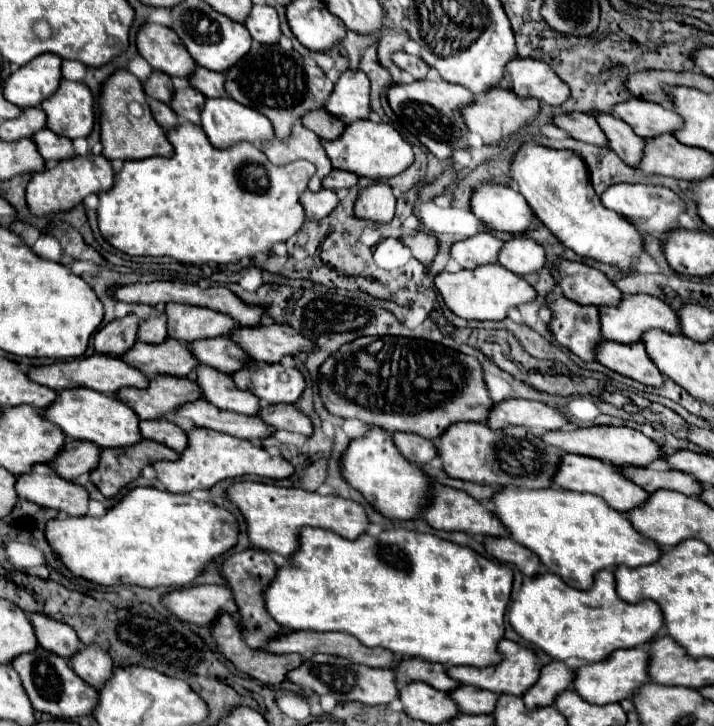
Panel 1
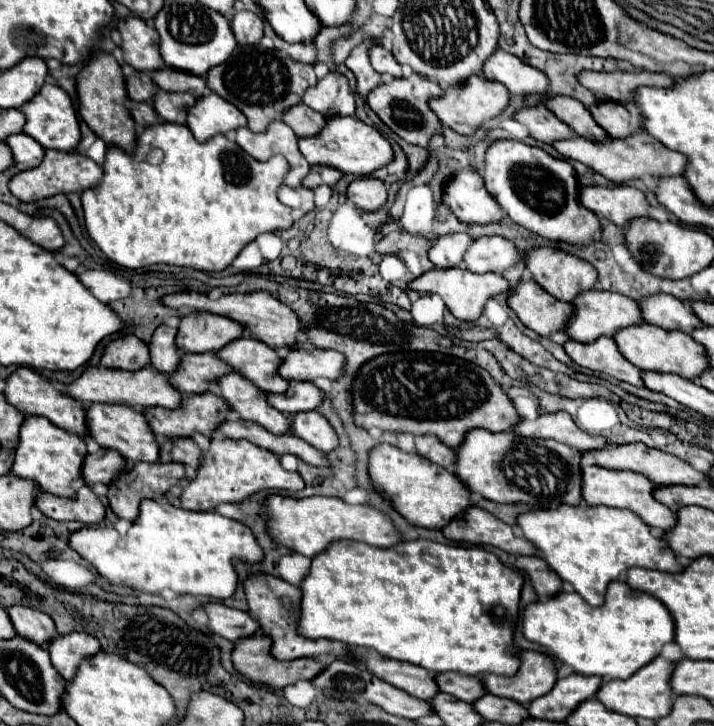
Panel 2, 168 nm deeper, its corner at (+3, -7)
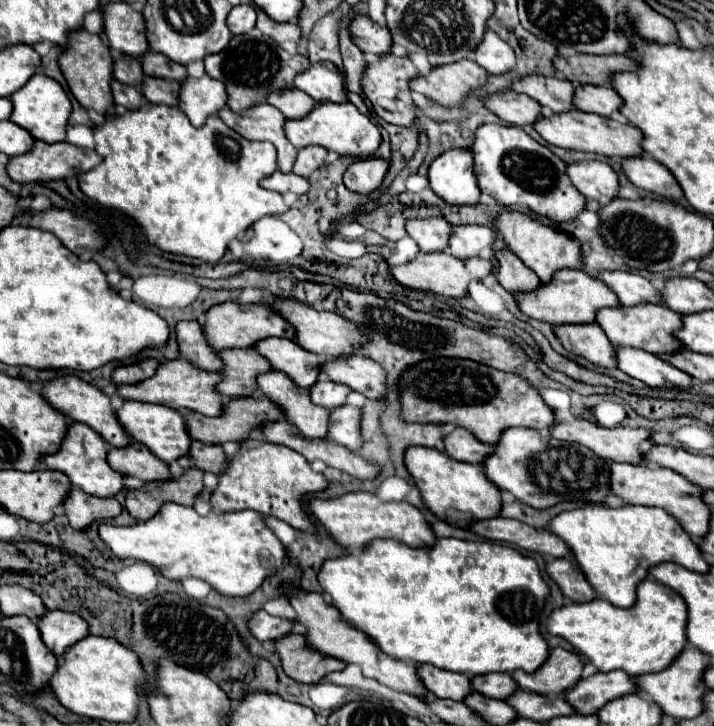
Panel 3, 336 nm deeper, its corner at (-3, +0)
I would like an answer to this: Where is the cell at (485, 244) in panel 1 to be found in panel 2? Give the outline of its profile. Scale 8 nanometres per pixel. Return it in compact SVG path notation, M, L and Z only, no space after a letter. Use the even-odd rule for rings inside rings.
M465 233L443 235L437 241L433 241L433 247L429 249L429 259L435 263L437 269L459 267L465 249L469 249L469 241L473 241L473 237Z

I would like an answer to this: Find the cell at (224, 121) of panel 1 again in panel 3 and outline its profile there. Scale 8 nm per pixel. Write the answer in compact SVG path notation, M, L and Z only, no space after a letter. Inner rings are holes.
M207 74L201 78L187 76L187 82L183 82L179 90L179 108L197 128L203 126L203 122L211 114L217 114L225 106L227 106L227 94L223 82L217 82Z

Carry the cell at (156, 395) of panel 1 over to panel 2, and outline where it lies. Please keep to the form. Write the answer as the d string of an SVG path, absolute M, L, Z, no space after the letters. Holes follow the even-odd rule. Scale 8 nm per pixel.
M213 393L183 395L181 407L147 407L143 409L153 433L157 437L189 437L195 431L211 435L215 427L227 417L227 403Z

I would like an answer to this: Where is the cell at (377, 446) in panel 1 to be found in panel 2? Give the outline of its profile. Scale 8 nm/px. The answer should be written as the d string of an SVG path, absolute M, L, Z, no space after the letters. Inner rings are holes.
M381 443L369 451L369 479L377 493L393 505L393 509L415 527L441 529L453 517L459 517L471 503L469 491L455 477L455 473L445 471L417 453L403 453L395 445Z

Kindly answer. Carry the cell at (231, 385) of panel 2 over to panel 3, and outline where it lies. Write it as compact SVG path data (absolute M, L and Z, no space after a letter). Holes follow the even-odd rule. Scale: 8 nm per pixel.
M267 372L259 376L259 392L271 402L279 404L287 420L299 428L307 438L325 438L329 430L329 408L315 406L311 402L309 390L303 390L287 378L283 372Z

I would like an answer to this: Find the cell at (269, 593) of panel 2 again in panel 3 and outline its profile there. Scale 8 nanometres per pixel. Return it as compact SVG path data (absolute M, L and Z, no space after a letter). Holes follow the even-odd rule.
M289 588L289 602L297 612L297 622L307 628L307 634L305 634L307 642L315 650L323 650L323 654L339 658L347 664L359 664L363 668L365 678L373 678L379 684L383 684L395 692L403 692L403 694L425 700L429 690L421 684L421 678L417 674L417 664L399 662L399 660L383 654L379 650L377 642L373 642L367 634L363 634L359 628L351 626L349 622L343 622L343 618L339 618L339 610L333 604L327 604L321 594L307 594L307 592Z

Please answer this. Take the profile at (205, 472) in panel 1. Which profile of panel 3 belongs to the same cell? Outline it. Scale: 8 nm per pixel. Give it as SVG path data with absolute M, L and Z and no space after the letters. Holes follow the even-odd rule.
M251 438L245 440L241 444L239 454L229 460L225 472L219 478L219 486L211 496L211 506L215 512L255 510L261 514L275 516L295 530L313 534L315 526L303 508L303 496L321 492L325 488L325 476L315 472L309 462L299 456L299 452L279 444L263 444L261 440Z

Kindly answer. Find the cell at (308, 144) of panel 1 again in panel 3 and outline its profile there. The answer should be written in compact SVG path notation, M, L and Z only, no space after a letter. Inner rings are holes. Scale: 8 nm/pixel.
M259 104L251 110L245 110L243 114L235 114L231 108L223 108L219 112L219 118L239 132L247 140L267 140L277 148L277 158L279 158L279 170L291 172L297 150L287 142L283 134L283 122L285 116L271 104Z

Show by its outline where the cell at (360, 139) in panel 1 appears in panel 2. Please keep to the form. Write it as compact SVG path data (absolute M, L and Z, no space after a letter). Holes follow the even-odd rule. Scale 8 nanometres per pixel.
M357 117L327 119L327 125L319 135L299 139L299 149L311 165L329 165L333 169L339 169L341 173L359 175L359 177L371 175L373 171L387 167L395 159L389 141L377 129L365 125Z

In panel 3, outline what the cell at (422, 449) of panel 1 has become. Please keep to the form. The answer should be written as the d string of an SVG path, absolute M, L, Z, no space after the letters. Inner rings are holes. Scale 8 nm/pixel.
M455 428L451 434L445 438L445 454L449 454L455 460L461 462L483 462L493 454L493 446L479 442L469 430Z

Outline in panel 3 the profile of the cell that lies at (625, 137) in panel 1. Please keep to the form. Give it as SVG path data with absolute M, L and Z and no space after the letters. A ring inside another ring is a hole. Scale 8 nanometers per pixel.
M523 76L515 78L511 84L511 90L527 94L535 102L539 102L543 108L549 108L551 112L559 114L565 110L573 110L573 84L569 80L559 78L545 78L545 76Z

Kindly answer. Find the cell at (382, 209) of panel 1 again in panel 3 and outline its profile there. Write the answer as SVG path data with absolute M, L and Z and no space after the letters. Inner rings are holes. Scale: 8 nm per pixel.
M365 158L353 162L345 170L345 186L359 194L371 194L383 182L389 162L383 158Z

